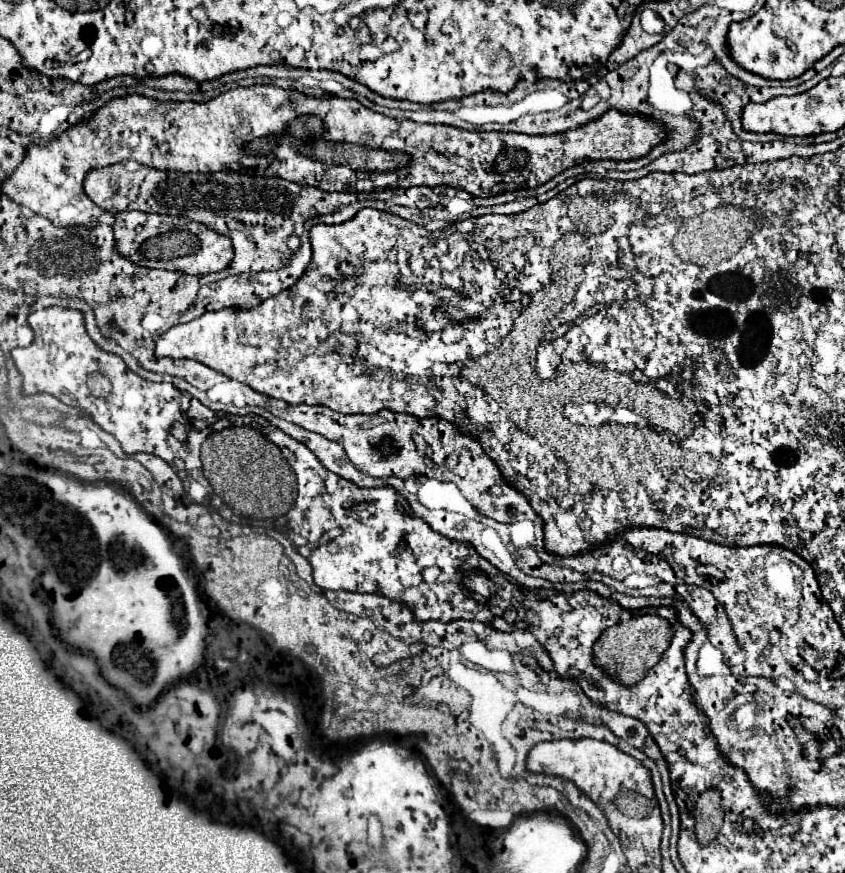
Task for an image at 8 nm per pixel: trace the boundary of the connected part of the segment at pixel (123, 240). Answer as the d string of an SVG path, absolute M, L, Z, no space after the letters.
M117 213L115 215L115 251L135 263L137 267L185 271L189 275L205 275L225 269L233 259L233 245L229 237L215 233L213 229L185 219L155 213Z

